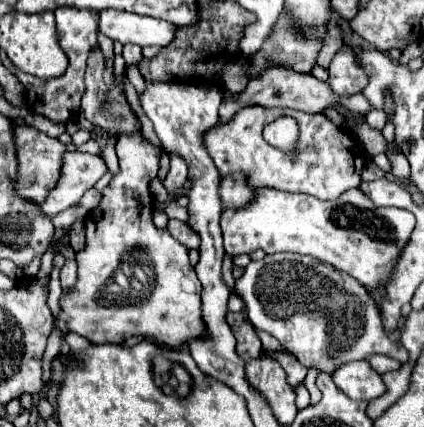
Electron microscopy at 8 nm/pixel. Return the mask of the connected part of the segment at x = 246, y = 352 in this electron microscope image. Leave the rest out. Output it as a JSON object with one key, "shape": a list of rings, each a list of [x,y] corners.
{"shape":[[[227,313],[227,323],[231,325],[231,331],[235,333],[235,339],[237,339],[235,349],[237,349],[239,357],[243,357],[245,363],[261,357],[263,349],[261,349],[261,341],[259,341],[257,333],[253,331],[253,325],[247,323],[241,313]]]}

